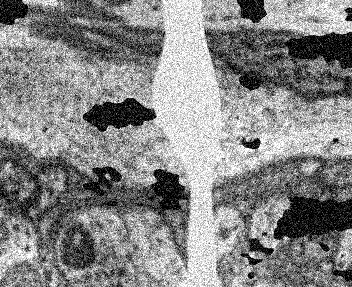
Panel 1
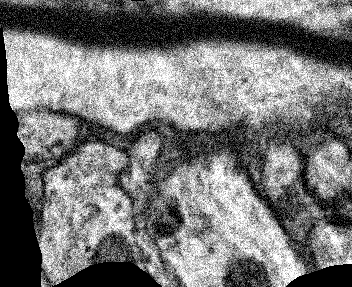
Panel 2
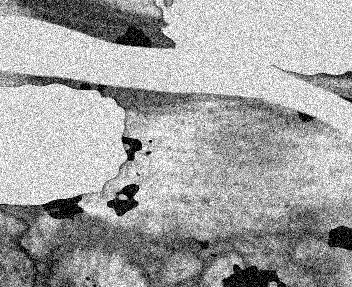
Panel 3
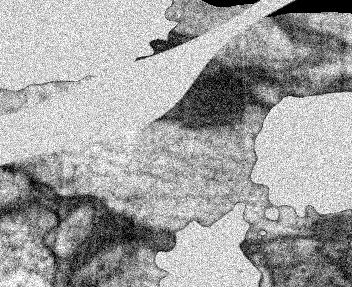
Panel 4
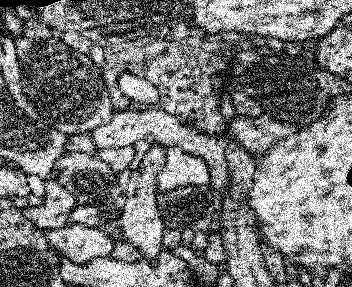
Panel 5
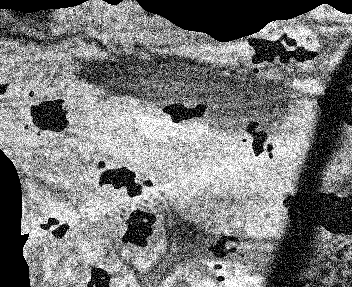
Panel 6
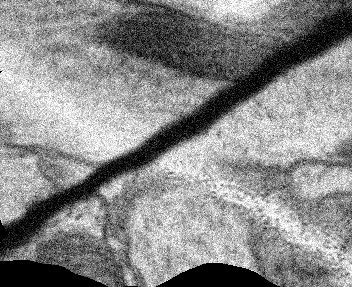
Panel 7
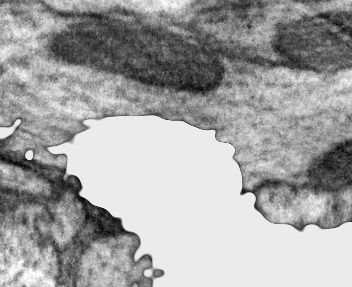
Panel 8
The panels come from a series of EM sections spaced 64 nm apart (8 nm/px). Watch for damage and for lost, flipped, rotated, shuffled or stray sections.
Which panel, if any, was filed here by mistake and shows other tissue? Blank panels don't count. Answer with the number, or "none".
5

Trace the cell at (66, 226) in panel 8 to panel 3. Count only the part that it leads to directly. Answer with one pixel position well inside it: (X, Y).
(37, 244)

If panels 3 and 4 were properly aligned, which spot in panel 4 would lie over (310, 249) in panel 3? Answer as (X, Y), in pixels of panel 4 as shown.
(340, 243)

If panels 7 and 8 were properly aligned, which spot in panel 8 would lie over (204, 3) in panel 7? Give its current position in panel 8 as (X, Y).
(138, 6)

